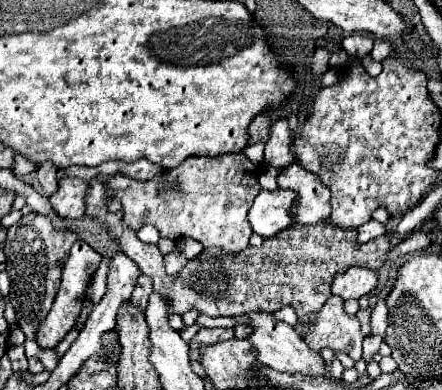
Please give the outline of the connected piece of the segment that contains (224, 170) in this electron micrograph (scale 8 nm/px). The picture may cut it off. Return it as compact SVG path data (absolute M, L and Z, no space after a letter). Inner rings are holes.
M219 154L219 156L189 156L173 170L153 180L139 182L125 174L107 176L109 194L123 206L123 222L139 230L151 224L163 238L195 238L203 248L221 248L225 252L241 252L249 246L251 226L247 210L261 192L257 182L259 168L245 154Z

